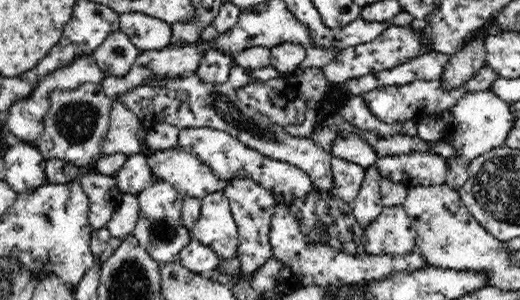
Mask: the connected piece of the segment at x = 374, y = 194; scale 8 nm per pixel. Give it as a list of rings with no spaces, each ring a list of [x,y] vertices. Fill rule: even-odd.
[[[375,164],[366,167],[361,188],[351,204],[355,218],[364,227],[372,220],[375,220],[385,207],[381,198],[381,191],[379,190],[379,180],[382,177],[381,173],[377,171]]]

